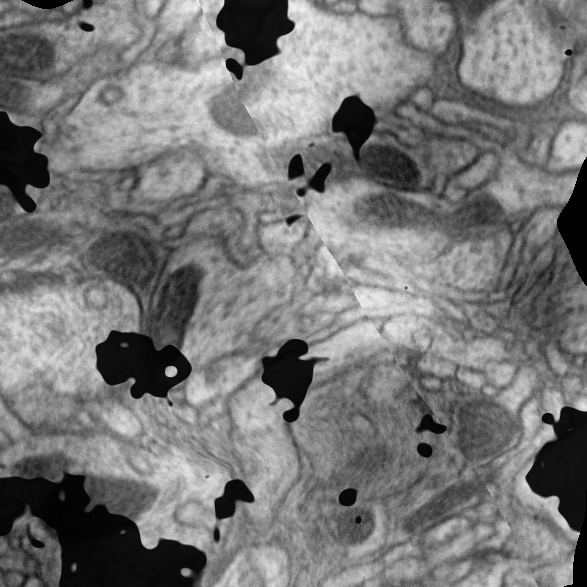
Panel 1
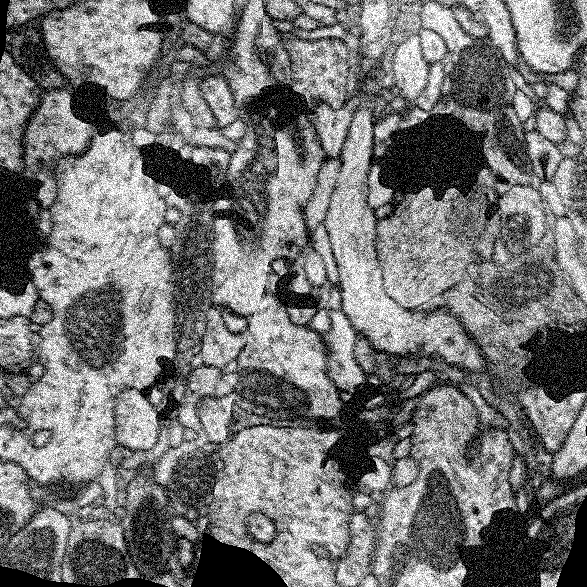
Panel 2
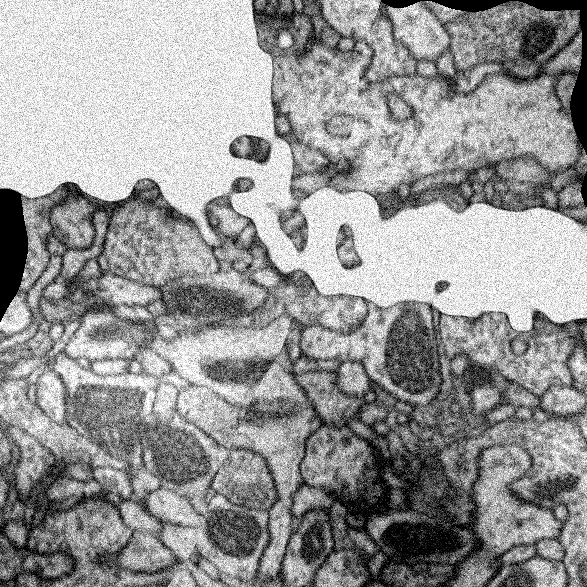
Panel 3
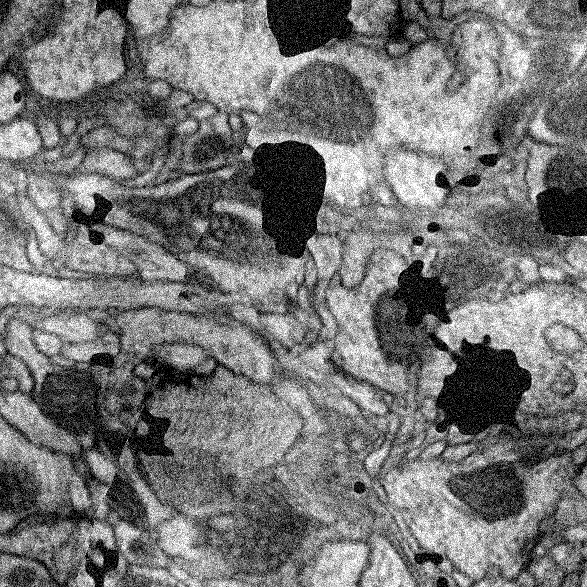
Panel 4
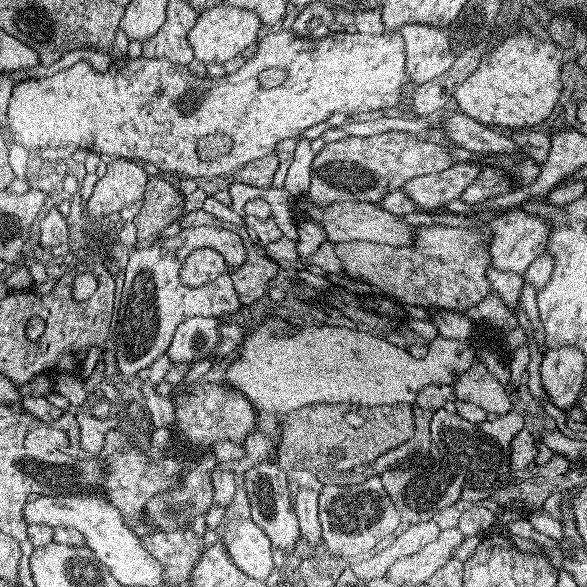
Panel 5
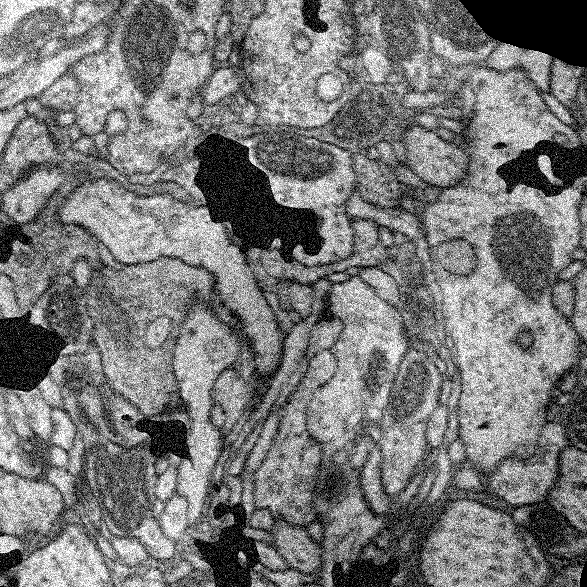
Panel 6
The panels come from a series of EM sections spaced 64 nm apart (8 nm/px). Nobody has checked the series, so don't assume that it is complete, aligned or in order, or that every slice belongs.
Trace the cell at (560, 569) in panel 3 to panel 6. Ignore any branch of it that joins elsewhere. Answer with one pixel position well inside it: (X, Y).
(27, 13)

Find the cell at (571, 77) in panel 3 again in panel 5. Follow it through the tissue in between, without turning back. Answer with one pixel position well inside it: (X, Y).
(1, 92)

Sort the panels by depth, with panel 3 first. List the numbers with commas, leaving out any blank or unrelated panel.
3, 5, 6, 1, 2, 4

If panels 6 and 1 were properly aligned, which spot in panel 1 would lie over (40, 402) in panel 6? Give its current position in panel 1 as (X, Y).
(430, 552)

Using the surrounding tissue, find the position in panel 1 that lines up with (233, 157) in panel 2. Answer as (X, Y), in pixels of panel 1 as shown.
(424, 193)

